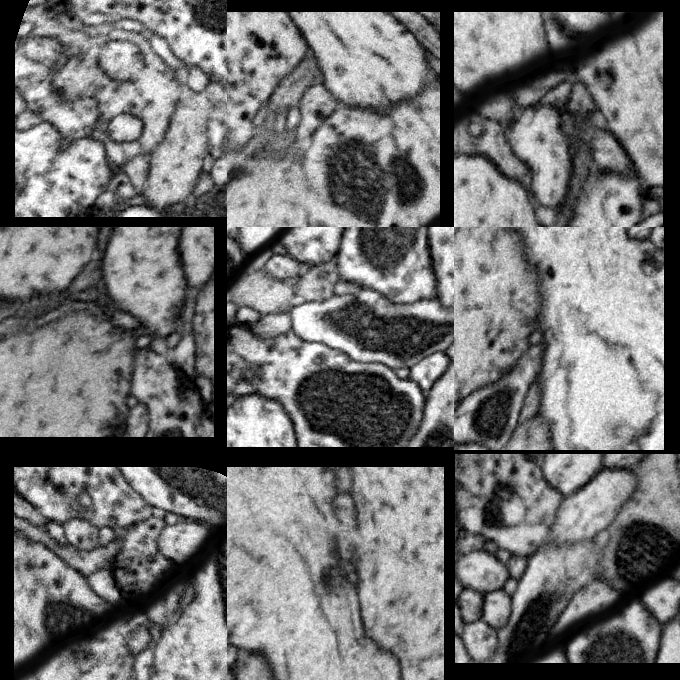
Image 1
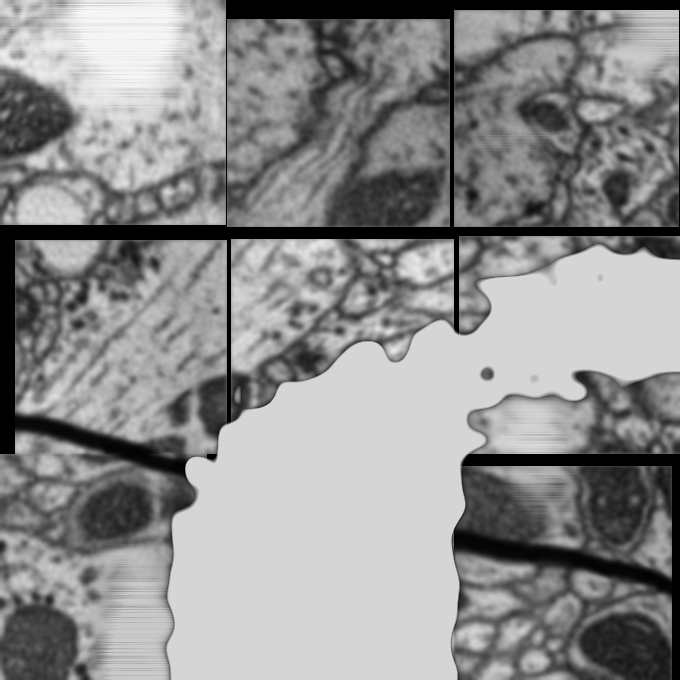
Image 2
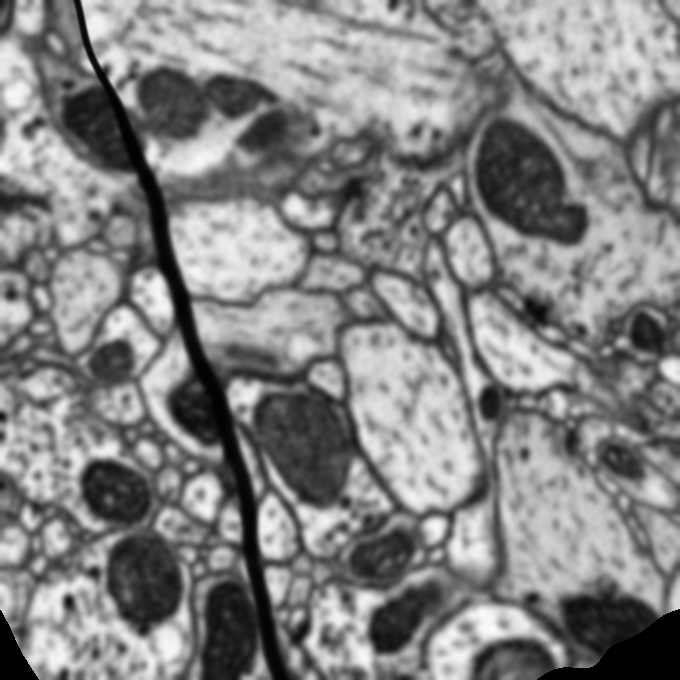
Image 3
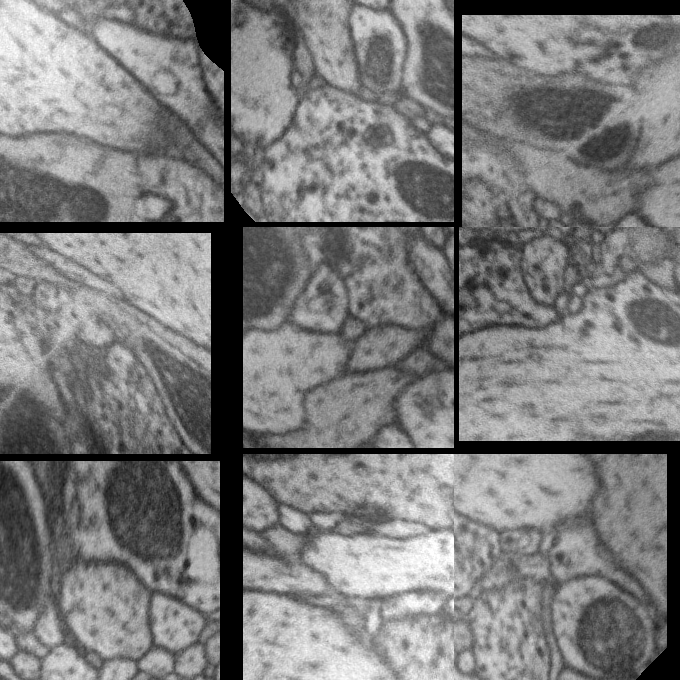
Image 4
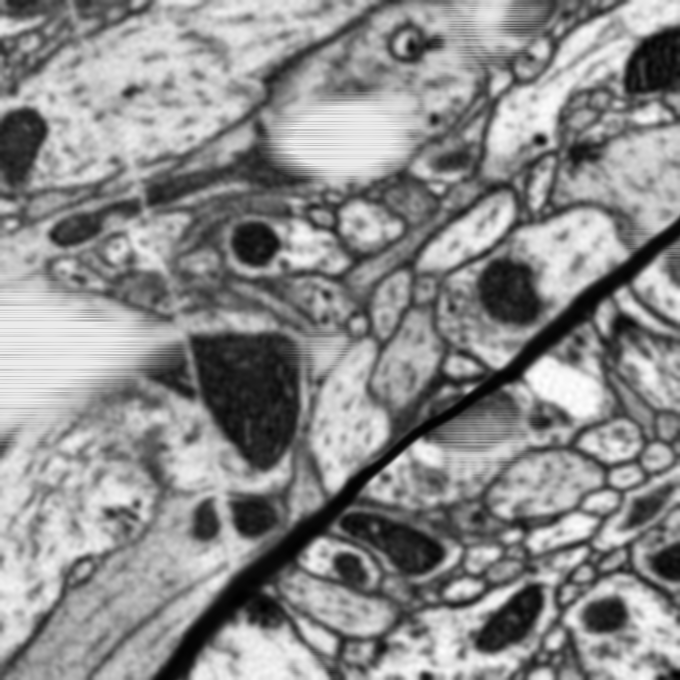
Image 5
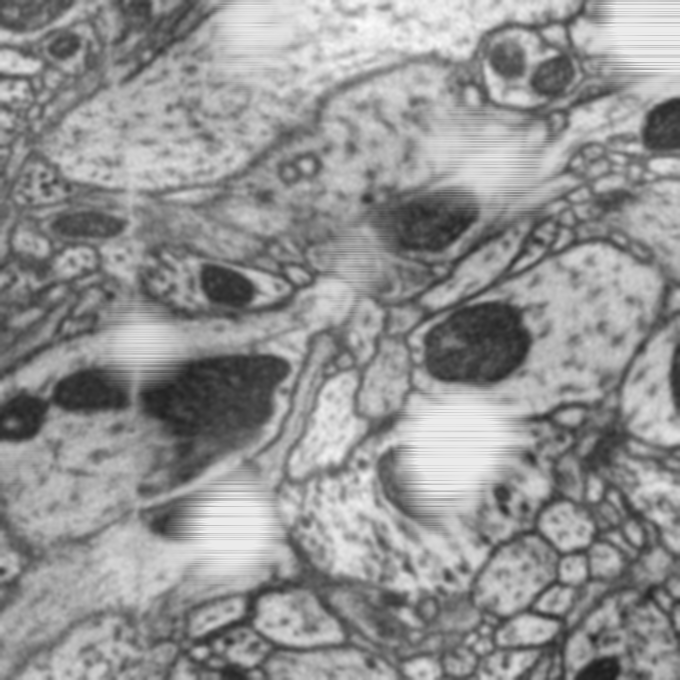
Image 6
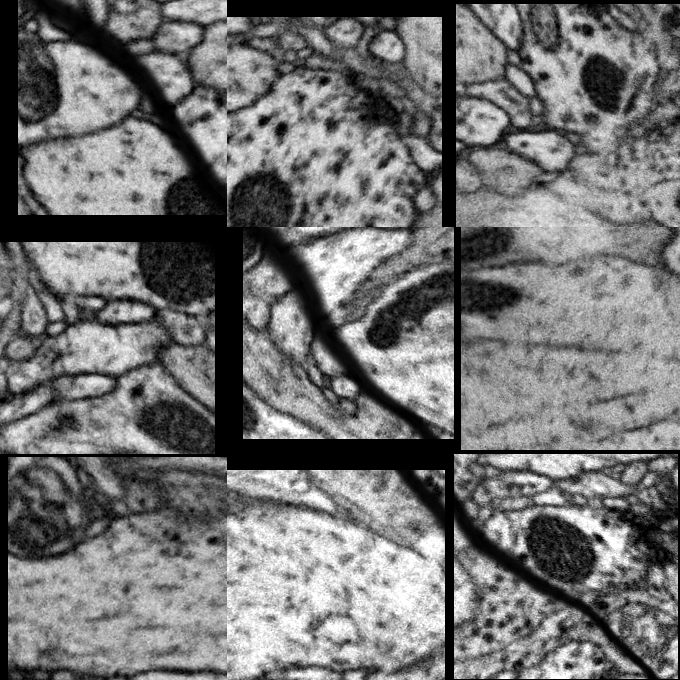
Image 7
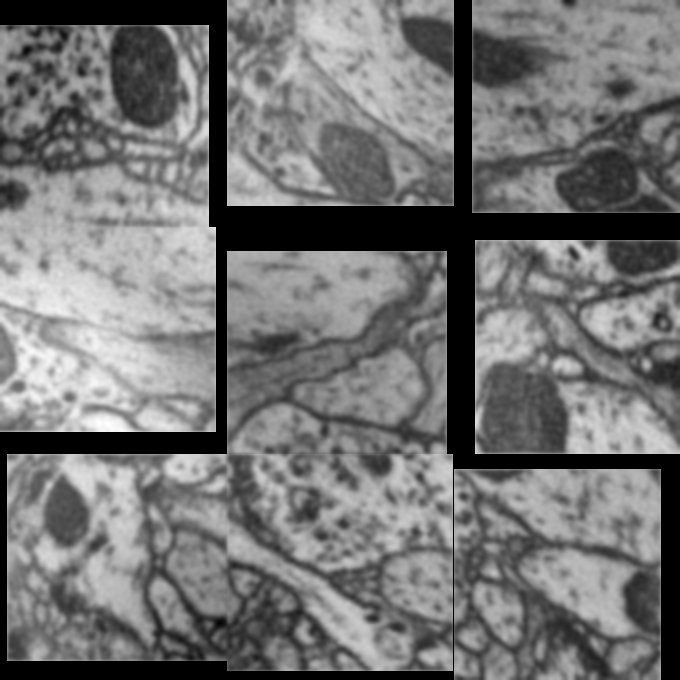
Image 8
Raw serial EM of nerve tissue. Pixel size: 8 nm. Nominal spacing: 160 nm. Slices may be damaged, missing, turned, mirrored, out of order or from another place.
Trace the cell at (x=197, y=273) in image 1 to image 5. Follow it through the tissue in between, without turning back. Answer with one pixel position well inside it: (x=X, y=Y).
(x=366, y=227)

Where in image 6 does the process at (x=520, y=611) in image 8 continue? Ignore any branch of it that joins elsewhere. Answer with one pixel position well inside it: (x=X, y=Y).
(x=569, y=527)

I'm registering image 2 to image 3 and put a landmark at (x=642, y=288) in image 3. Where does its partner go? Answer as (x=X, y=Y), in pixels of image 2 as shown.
(x=525, y=103)

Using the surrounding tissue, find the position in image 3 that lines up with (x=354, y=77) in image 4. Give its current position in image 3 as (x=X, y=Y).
(x=89, y=361)

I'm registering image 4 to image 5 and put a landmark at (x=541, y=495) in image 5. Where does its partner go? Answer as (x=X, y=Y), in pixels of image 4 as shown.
(x=106, y=631)

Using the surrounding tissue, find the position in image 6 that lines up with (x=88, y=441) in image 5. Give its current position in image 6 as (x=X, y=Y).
(x=0, y=480)

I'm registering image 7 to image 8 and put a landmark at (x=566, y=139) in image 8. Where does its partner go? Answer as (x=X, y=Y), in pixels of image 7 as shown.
(x=180, y=504)

